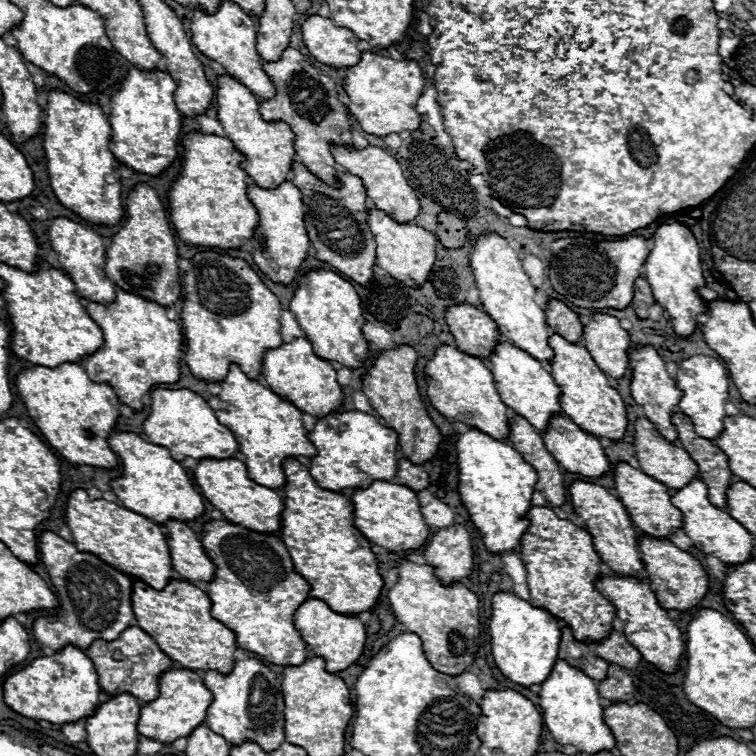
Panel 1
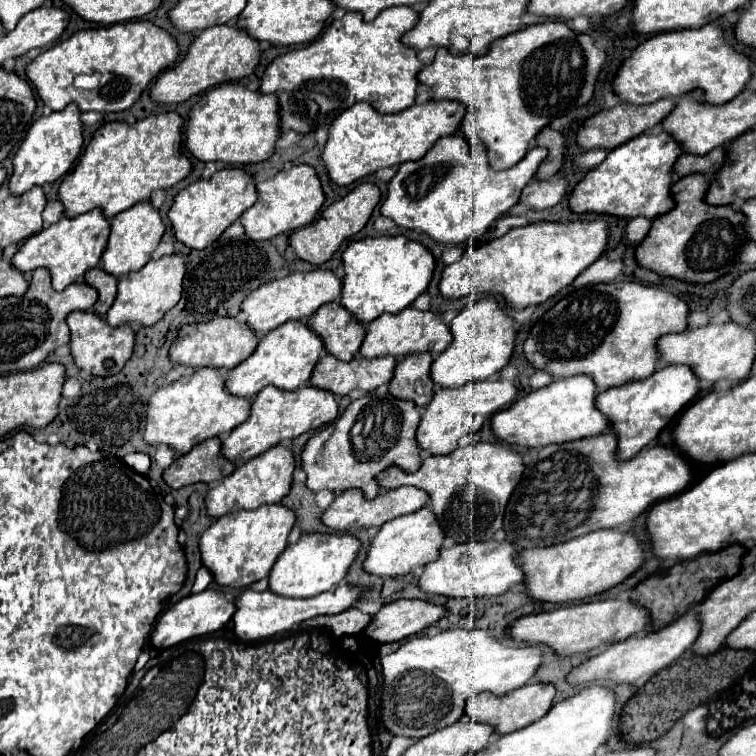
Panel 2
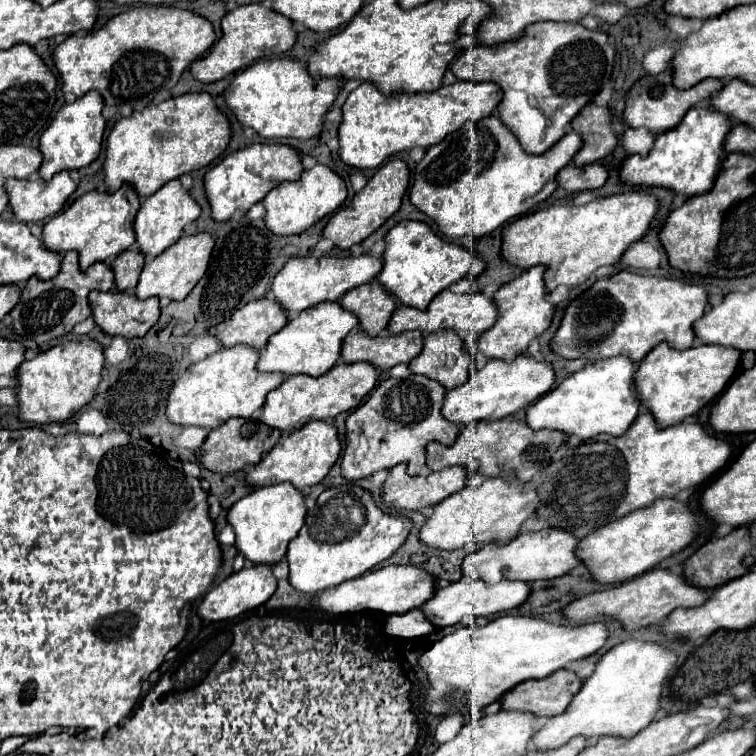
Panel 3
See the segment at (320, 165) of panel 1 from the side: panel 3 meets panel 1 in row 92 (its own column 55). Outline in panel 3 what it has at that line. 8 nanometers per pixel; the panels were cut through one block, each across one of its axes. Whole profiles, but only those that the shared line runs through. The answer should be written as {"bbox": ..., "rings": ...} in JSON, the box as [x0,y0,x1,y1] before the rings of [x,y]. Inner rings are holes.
{"bbox":[10,252,114,344],"rings":[[[66,252],[62,256],[60,272],[50,280],[28,280],[22,286],[20,302],[10,310],[12,318],[12,332],[20,340],[32,340],[36,344],[50,342],[68,334],[78,322],[86,320],[92,312],[88,306],[88,292],[100,290],[108,292],[114,288],[114,274],[108,264],[98,262],[88,268],[88,272],[80,272],[78,268],[78,254]]]}

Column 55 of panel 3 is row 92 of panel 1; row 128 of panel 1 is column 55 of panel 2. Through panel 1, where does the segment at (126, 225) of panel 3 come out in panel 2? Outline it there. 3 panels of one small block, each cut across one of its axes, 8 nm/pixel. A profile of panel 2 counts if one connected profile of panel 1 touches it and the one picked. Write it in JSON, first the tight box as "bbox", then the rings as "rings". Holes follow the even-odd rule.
{"bbox":[10,208,110,292],"rings":[[[98,208],[90,210],[86,214],[80,214],[76,218],[62,218],[60,222],[52,224],[50,228],[44,228],[38,234],[30,236],[20,246],[20,250],[14,254],[10,264],[16,270],[20,270],[22,274],[32,272],[36,268],[46,268],[52,278],[52,288],[56,292],[60,292],[66,286],[80,282],[90,268],[98,266],[100,254],[104,252],[104,246],[106,246],[108,232],[110,232],[110,224]]]}

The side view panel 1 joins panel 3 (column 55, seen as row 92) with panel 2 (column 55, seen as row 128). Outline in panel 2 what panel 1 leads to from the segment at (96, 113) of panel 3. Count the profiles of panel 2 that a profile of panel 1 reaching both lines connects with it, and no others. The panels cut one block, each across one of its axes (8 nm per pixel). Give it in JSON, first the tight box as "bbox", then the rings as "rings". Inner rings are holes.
{"bbox":[8,104,82,196],"rings":[[[68,104],[60,112],[50,112],[48,116],[40,116],[26,132],[22,144],[18,146],[12,158],[12,176],[8,180],[10,194],[20,196],[32,186],[52,184],[72,168],[74,160],[82,150],[82,122],[76,104]]]}

